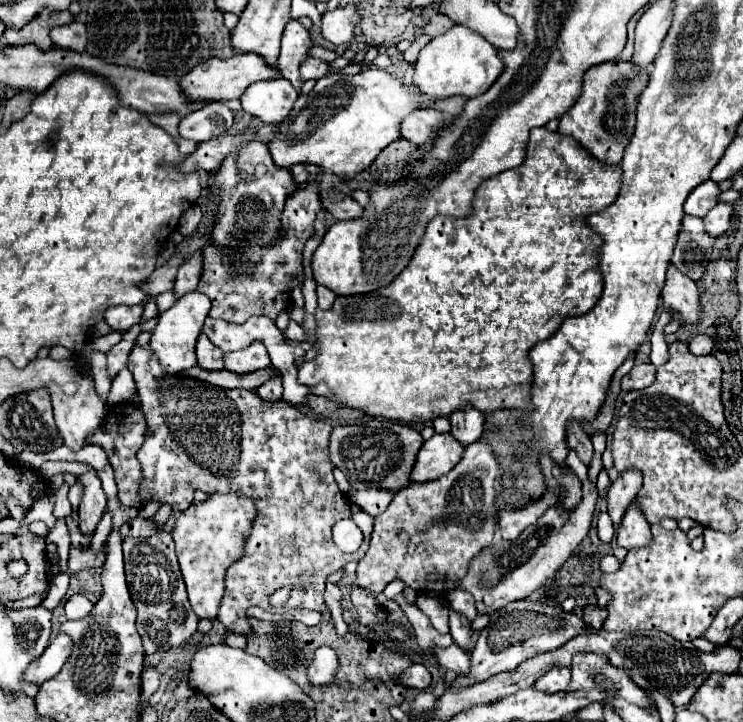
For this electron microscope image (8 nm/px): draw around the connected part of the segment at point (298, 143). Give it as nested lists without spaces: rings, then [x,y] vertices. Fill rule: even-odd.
[[[367,68],[355,76],[341,74],[319,78],[311,92],[299,94],[291,114],[277,126],[277,132],[267,144],[271,158],[279,168],[291,168],[293,164],[315,164],[325,170],[331,170],[339,178],[355,178],[359,172],[371,166],[371,162],[379,156],[383,148],[387,148],[401,136],[399,126],[407,114],[419,110],[419,98],[427,96],[423,96],[415,86],[405,88],[401,76],[379,68]]]

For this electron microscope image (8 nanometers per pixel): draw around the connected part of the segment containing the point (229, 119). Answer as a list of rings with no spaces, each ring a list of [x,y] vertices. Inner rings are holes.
[[[223,102],[205,104],[201,110],[195,110],[181,118],[179,136],[195,142],[209,140],[213,136],[225,134],[233,124],[233,112]]]

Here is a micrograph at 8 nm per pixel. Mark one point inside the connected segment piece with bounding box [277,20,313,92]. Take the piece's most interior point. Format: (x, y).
(296, 44)

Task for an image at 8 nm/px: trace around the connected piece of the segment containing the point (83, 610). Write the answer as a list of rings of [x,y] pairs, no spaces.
[[[75,594],[75,596],[71,596],[71,598],[67,600],[67,604],[65,604],[65,614],[67,614],[69,620],[77,620],[77,618],[87,616],[87,612],[89,612],[91,608],[93,608],[93,602],[91,602],[87,596]]]

